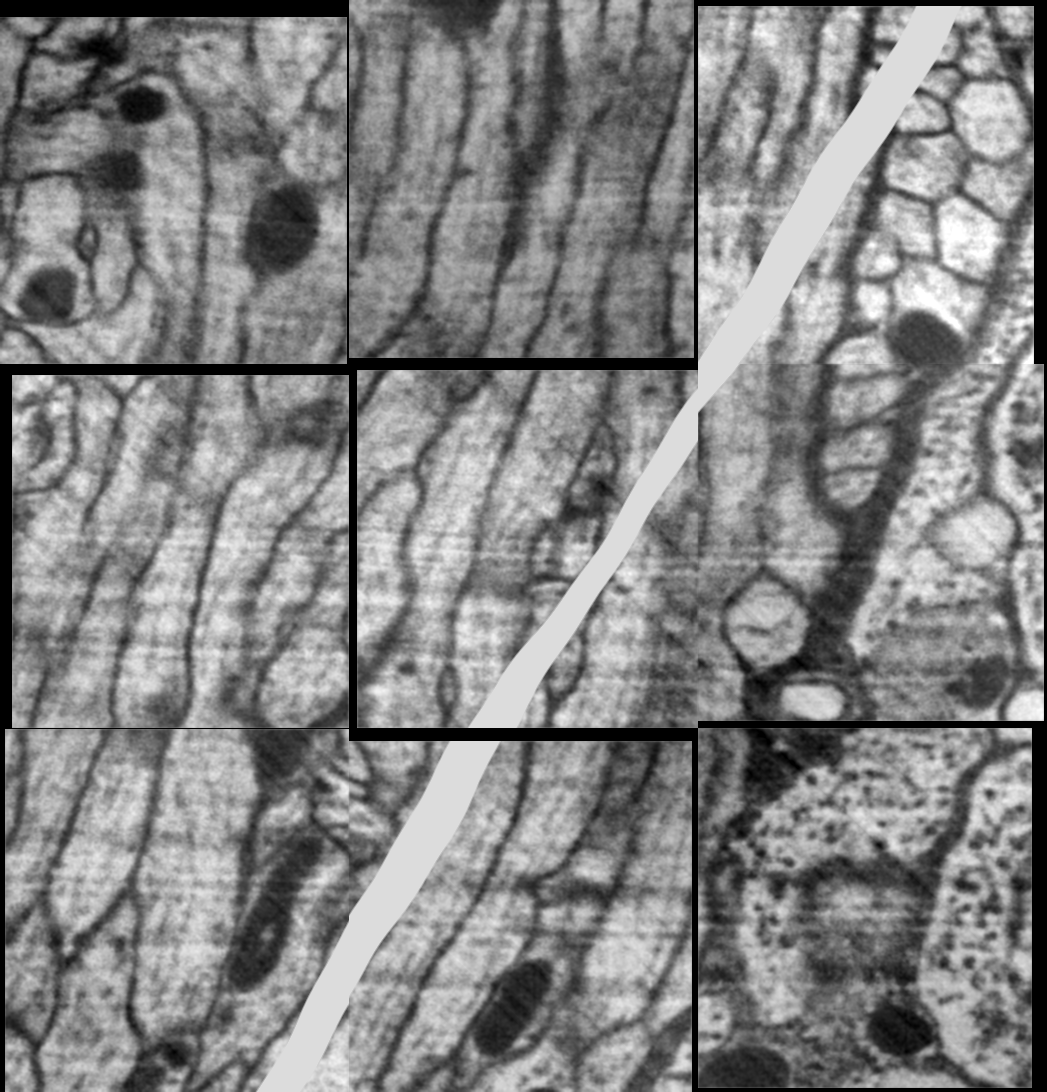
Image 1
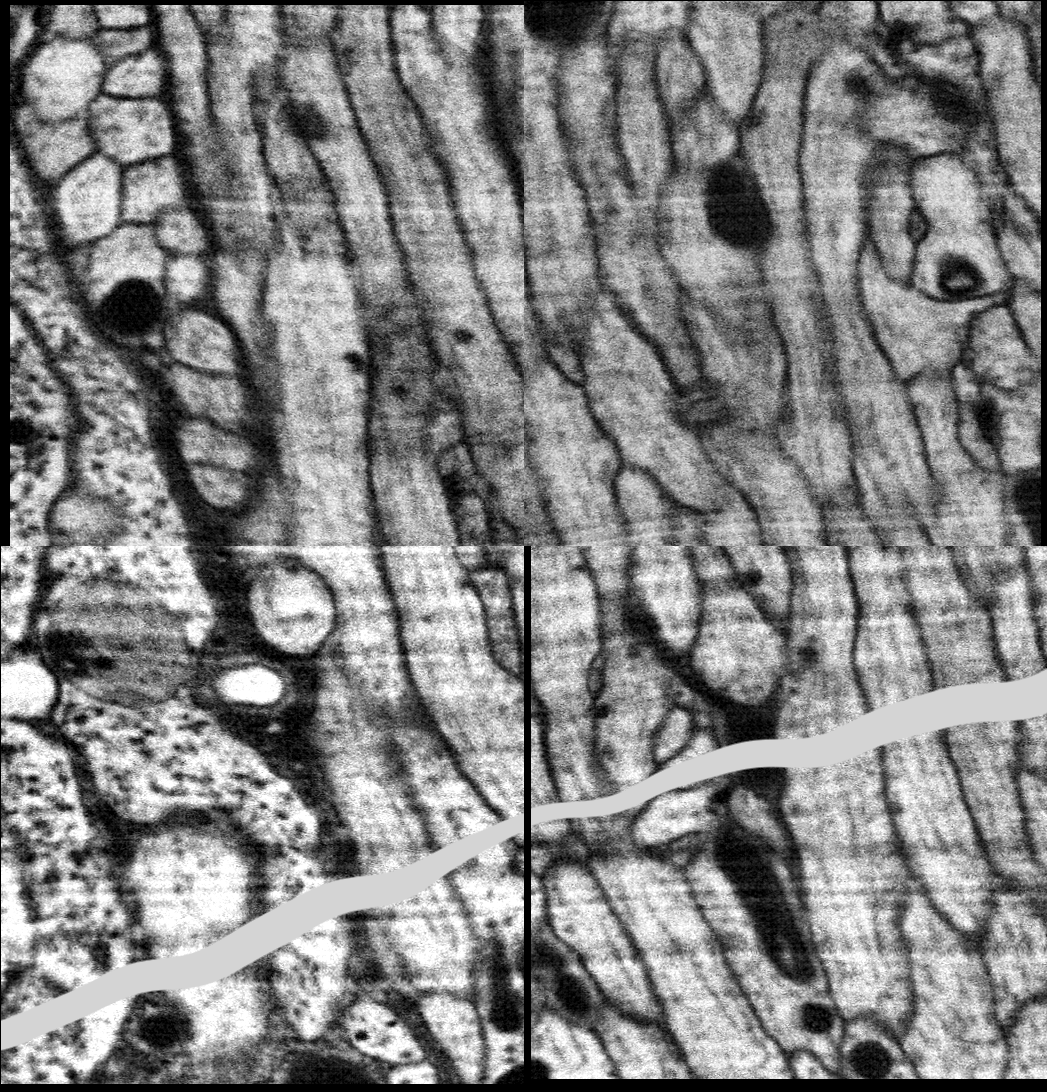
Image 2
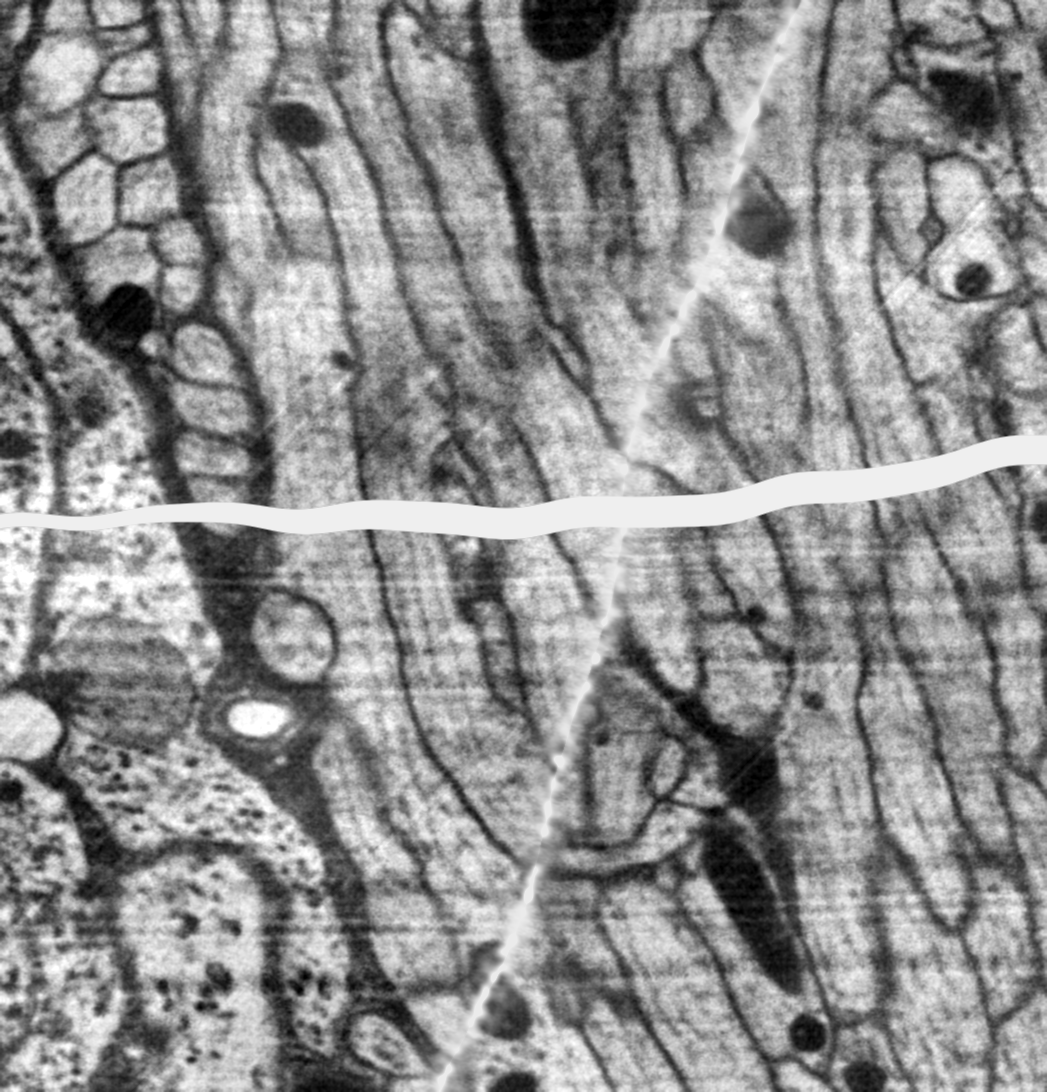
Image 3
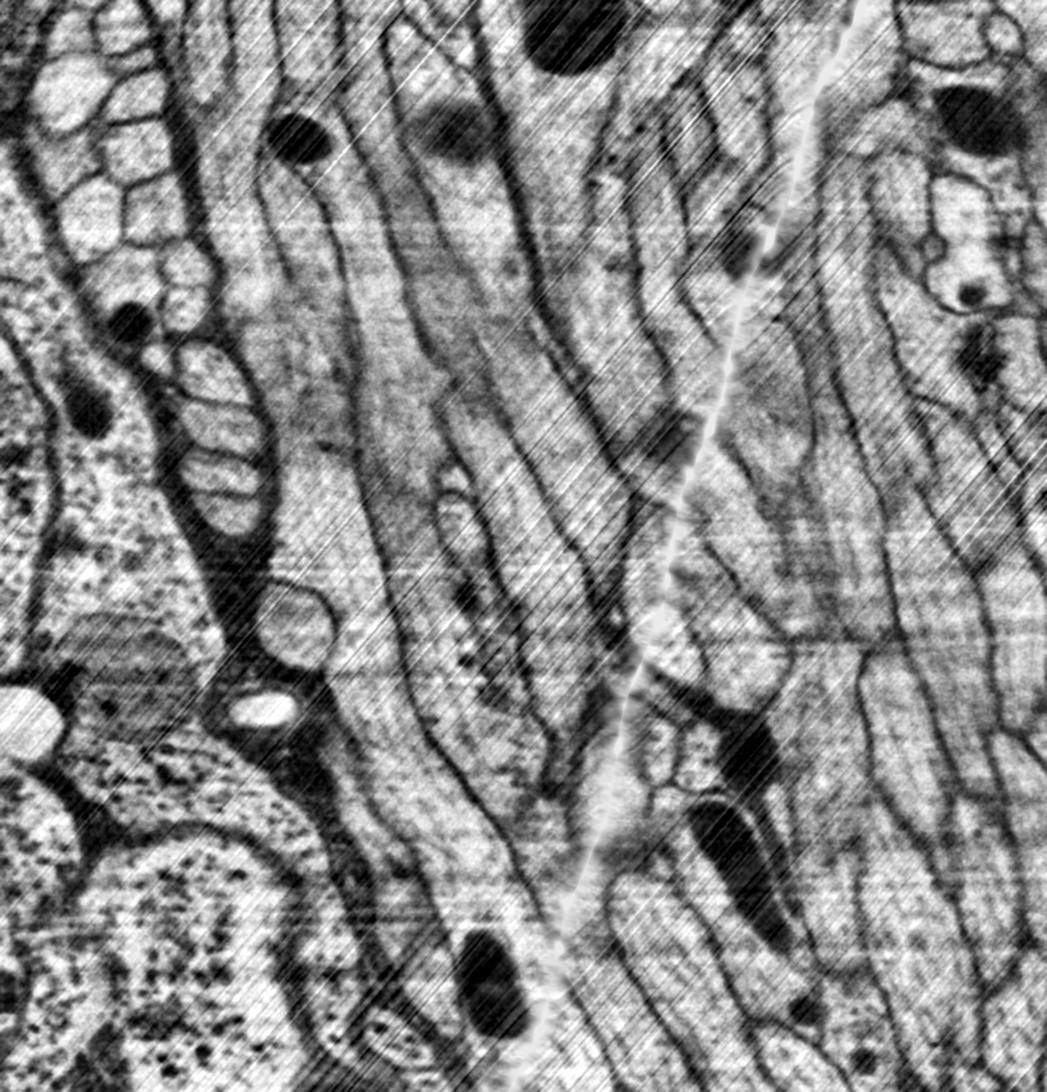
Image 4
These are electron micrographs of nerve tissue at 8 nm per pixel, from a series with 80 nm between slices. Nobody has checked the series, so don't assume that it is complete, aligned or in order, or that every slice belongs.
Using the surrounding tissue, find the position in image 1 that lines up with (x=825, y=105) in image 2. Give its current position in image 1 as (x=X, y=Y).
(x=179, y=127)

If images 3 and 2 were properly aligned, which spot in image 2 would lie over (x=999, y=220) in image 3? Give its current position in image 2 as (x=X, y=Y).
(x=984, y=221)

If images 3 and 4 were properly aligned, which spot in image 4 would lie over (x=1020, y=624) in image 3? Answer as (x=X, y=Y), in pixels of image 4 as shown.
(x=1019, y=602)

